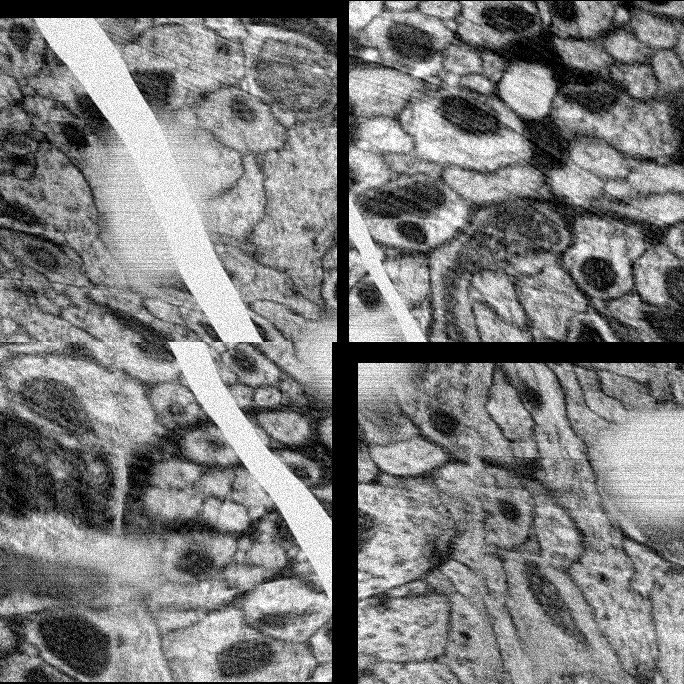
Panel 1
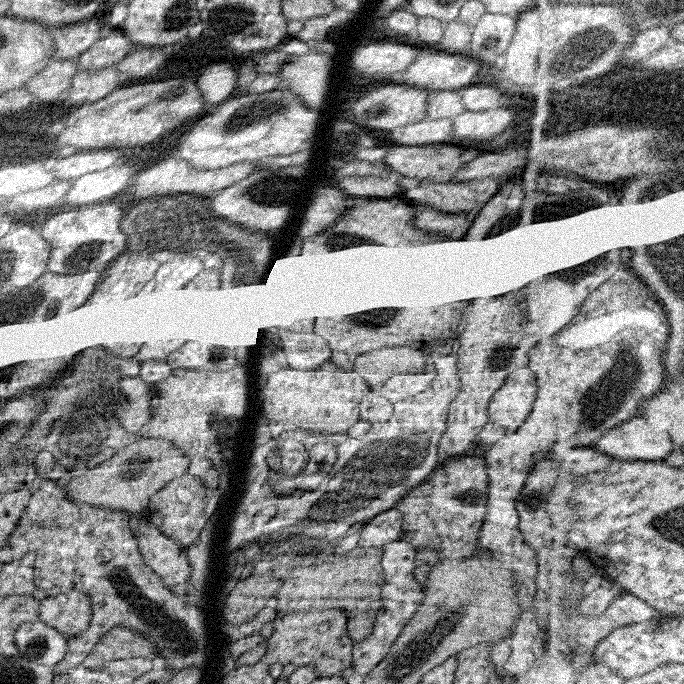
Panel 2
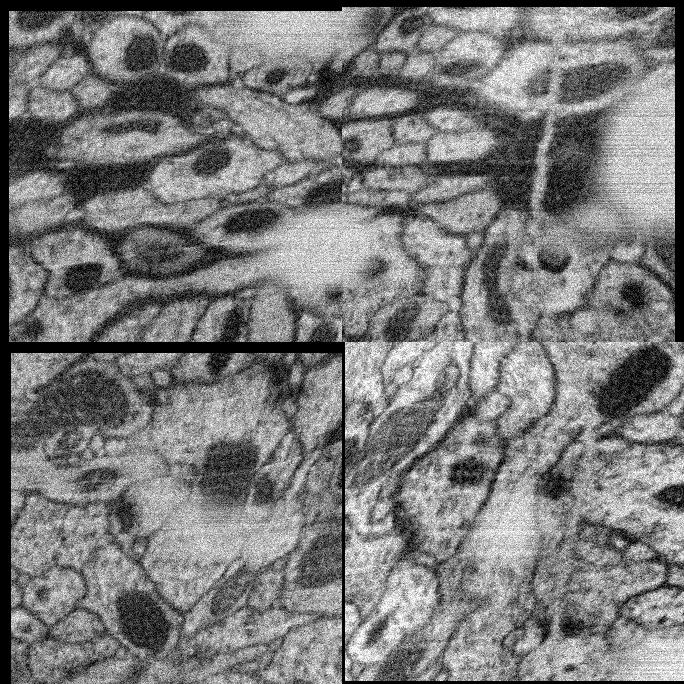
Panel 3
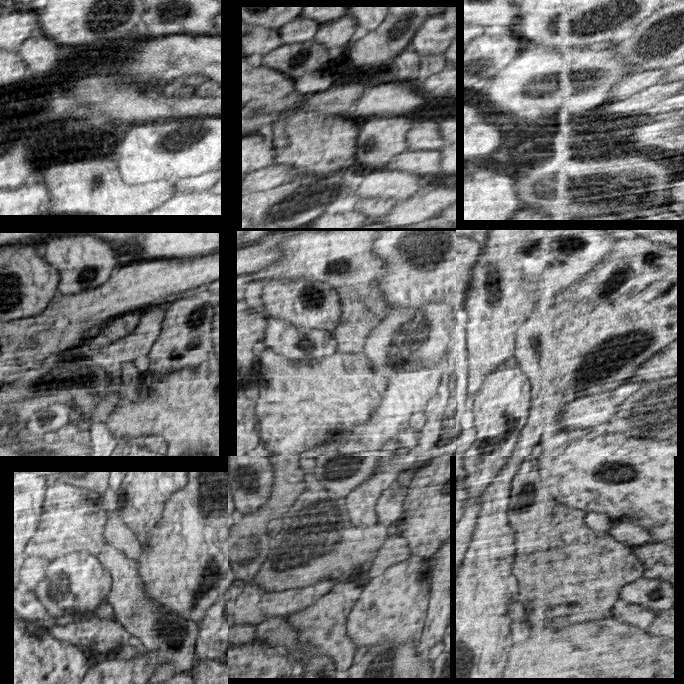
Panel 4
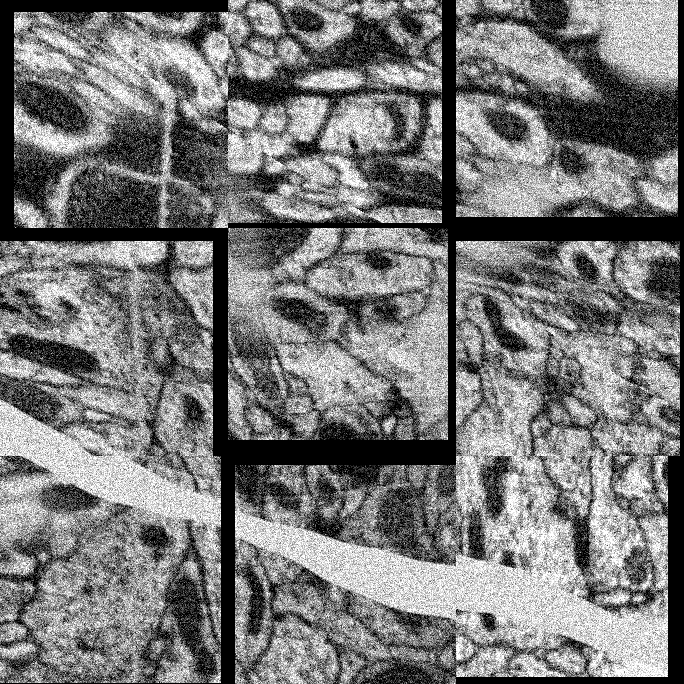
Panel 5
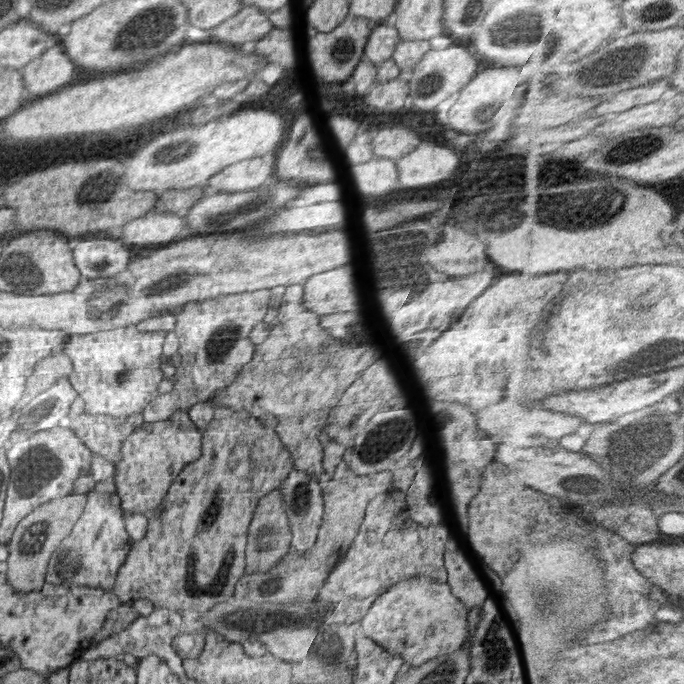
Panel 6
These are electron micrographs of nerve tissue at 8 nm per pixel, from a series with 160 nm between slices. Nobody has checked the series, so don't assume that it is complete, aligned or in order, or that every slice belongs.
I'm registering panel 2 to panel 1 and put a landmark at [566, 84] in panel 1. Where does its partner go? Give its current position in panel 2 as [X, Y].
[179, 79]

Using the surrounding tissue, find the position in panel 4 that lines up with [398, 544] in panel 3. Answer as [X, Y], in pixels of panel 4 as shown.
[395, 543]

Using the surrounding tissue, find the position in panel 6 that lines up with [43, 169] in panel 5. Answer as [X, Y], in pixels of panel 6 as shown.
[659, 187]

